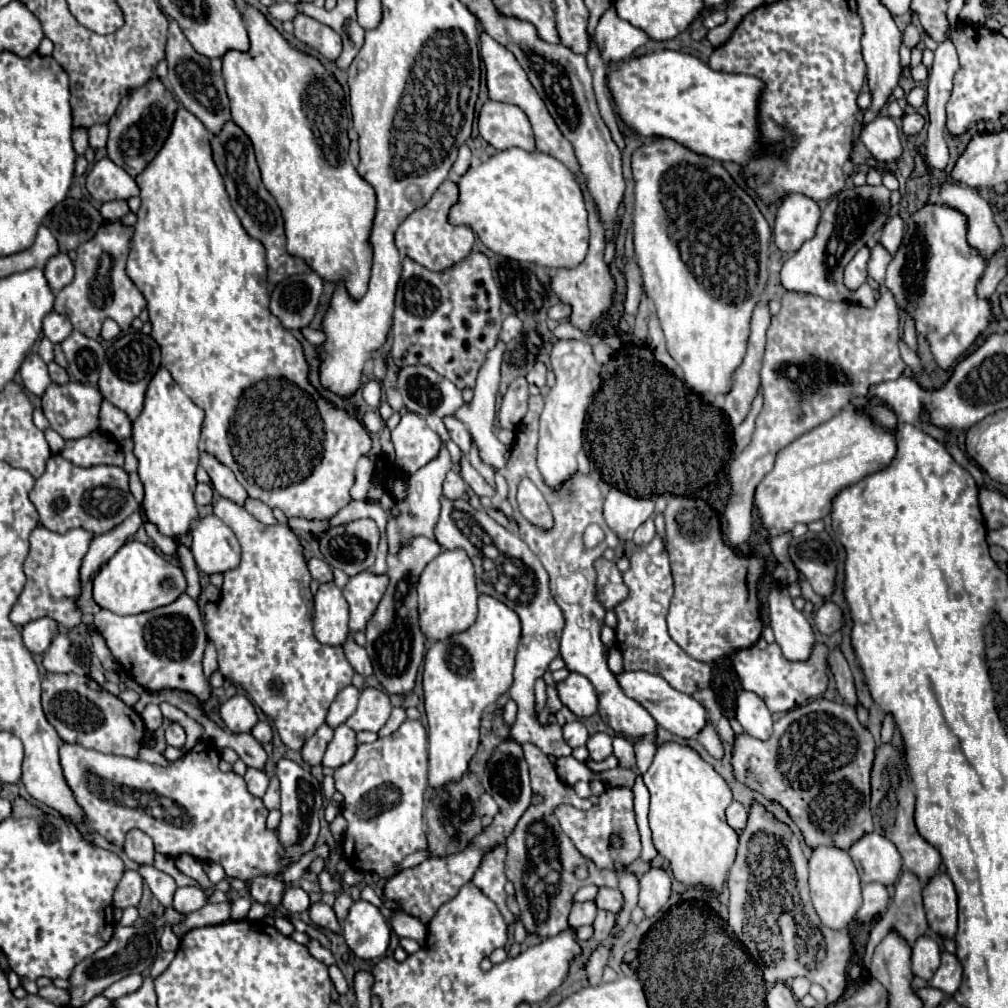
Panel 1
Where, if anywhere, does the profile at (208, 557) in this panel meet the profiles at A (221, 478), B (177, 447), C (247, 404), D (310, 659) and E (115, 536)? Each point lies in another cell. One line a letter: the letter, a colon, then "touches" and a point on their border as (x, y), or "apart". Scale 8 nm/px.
A: apart
B: touches (192, 522)
C: apart
D: touches (235, 536)
E: apart

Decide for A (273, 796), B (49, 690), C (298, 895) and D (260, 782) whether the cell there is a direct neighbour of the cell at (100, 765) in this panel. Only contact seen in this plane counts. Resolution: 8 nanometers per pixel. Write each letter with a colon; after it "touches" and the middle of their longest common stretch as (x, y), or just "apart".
A: touches (263, 805)
B: touches (99, 751)
C: touches (281, 897)
D: touches (247, 789)

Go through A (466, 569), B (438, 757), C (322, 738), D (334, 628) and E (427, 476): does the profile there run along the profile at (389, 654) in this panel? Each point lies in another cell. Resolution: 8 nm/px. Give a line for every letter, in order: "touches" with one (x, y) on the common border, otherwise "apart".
A: touches (417, 601)
B: touches (422, 660)
C: apart
D: apart
E: touches (410, 543)

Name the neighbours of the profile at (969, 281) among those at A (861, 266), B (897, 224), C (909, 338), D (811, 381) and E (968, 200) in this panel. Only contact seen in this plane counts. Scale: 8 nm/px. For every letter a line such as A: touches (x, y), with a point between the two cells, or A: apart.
A: apart
B: touches (902, 237)
C: touches (913, 323)
D: touches (887, 288)
E: touches (967, 227)

